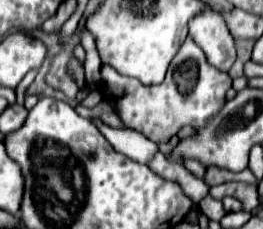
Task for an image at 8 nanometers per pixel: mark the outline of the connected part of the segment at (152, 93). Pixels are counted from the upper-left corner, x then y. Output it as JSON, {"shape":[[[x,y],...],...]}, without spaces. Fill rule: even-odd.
{"shape":[[[186,37],[186,41],[180,45],[174,61],[168,67],[166,79],[160,85],[140,85],[140,81],[124,77],[108,65],[102,67],[102,81],[106,99],[112,103],[124,125],[144,133],[154,143],[166,143],[168,137],[176,135],[184,125],[206,125],[206,121],[216,115],[218,109],[222,109],[226,103],[226,91],[232,87],[228,73],[208,65],[204,51],[192,41],[192,37]]]}

